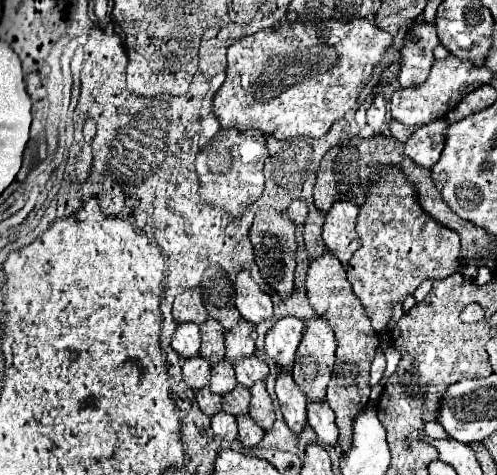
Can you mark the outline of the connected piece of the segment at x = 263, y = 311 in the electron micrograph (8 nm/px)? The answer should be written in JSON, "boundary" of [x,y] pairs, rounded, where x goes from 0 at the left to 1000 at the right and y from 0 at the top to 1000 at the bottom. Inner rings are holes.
{"boundary":[[[487,568],[475,581],[475,648],[483,653],[487,669],[507,682],[523,682],[527,674],[547,669],[547,632],[527,606],[507,589],[507,581]]]}

